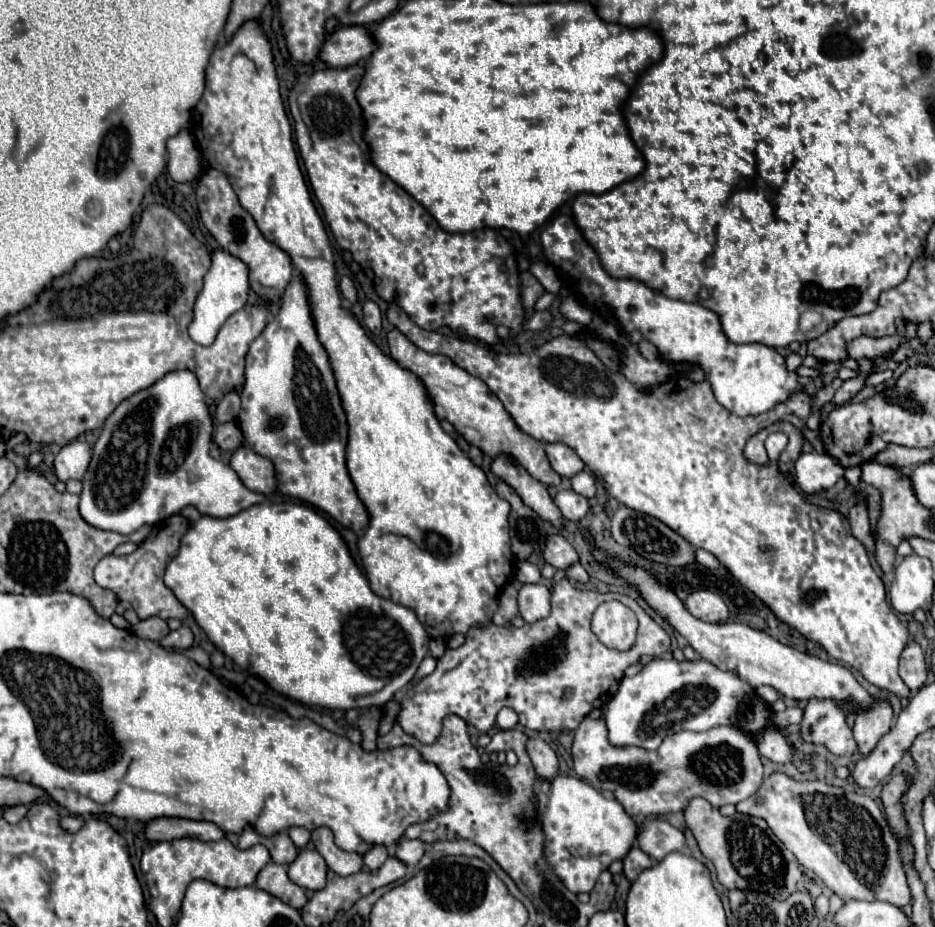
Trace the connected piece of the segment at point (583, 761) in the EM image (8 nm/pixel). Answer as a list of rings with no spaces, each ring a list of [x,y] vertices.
[[[600,708],[600,712],[600,718],[586,716],[574,734],[574,772],[596,790],[612,792],[632,818],[640,814],[666,816],[682,812],[696,796],[716,808],[738,804],[752,796],[762,784],[764,768],[760,754],[754,738],[744,730],[720,726],[708,732],[676,732],[666,736],[658,750],[648,752],[646,748],[616,748],[610,744],[604,708]]]

